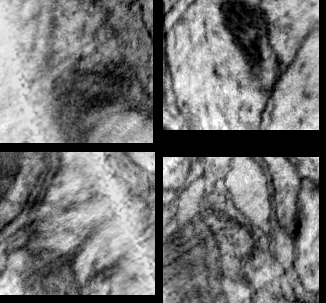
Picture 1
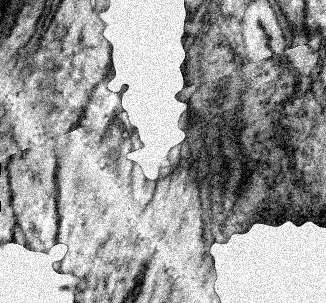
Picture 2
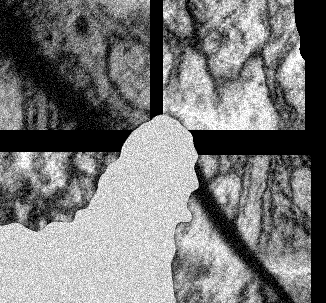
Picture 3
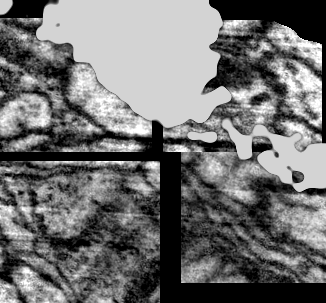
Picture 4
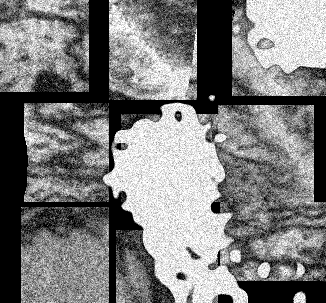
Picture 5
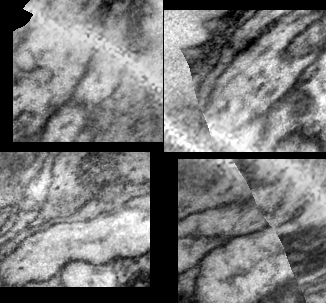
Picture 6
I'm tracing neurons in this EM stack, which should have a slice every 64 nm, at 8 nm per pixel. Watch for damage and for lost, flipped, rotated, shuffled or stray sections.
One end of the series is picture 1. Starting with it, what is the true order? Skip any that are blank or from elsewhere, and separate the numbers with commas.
1, 2, 3, 4, 5, 6

